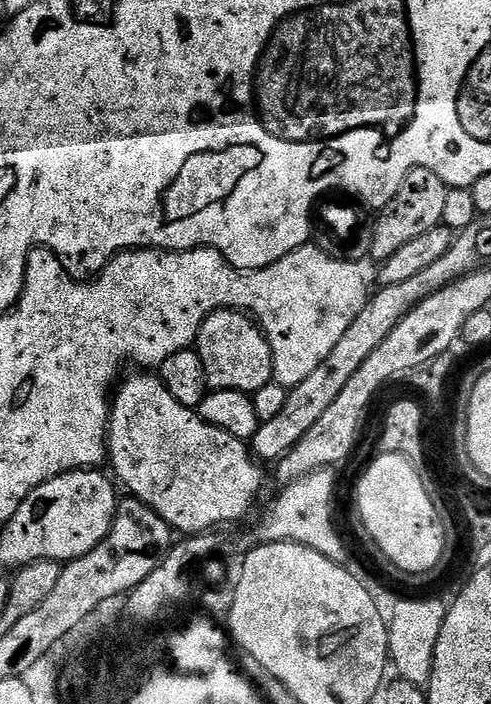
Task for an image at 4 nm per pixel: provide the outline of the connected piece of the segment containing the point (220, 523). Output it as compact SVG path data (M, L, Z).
M136 375L140 376L132 376L128 381L125 379L115 389L110 404L107 459L110 464L112 460L115 479L121 485L124 483L133 497L156 511L177 533L211 532L242 519L255 506L264 488L264 472L249 445L234 438L234 434L226 434L226 430L218 430L218 426L210 426L197 409L182 406L178 398L166 390L159 375Z

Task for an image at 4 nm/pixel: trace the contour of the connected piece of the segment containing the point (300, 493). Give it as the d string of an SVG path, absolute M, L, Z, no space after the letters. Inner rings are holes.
M328 470L312 472L309 476L303 476L301 480L296 480L293 484L283 487L280 497L272 504L272 509L268 512L268 517L264 520L264 525L256 532L255 543L257 545L266 543L296 543L310 550L317 551L318 554L325 555L334 563L347 565L348 548L344 545L344 540L340 537L340 532L336 529L336 524L332 521L332 495L335 494L336 480L333 473Z

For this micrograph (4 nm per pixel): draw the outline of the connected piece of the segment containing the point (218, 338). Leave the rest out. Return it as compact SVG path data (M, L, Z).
M219 308L208 315L196 336L194 350L202 358L202 366L206 366L209 389L251 394L273 383L272 351L268 339L251 315L238 312L235 308Z

